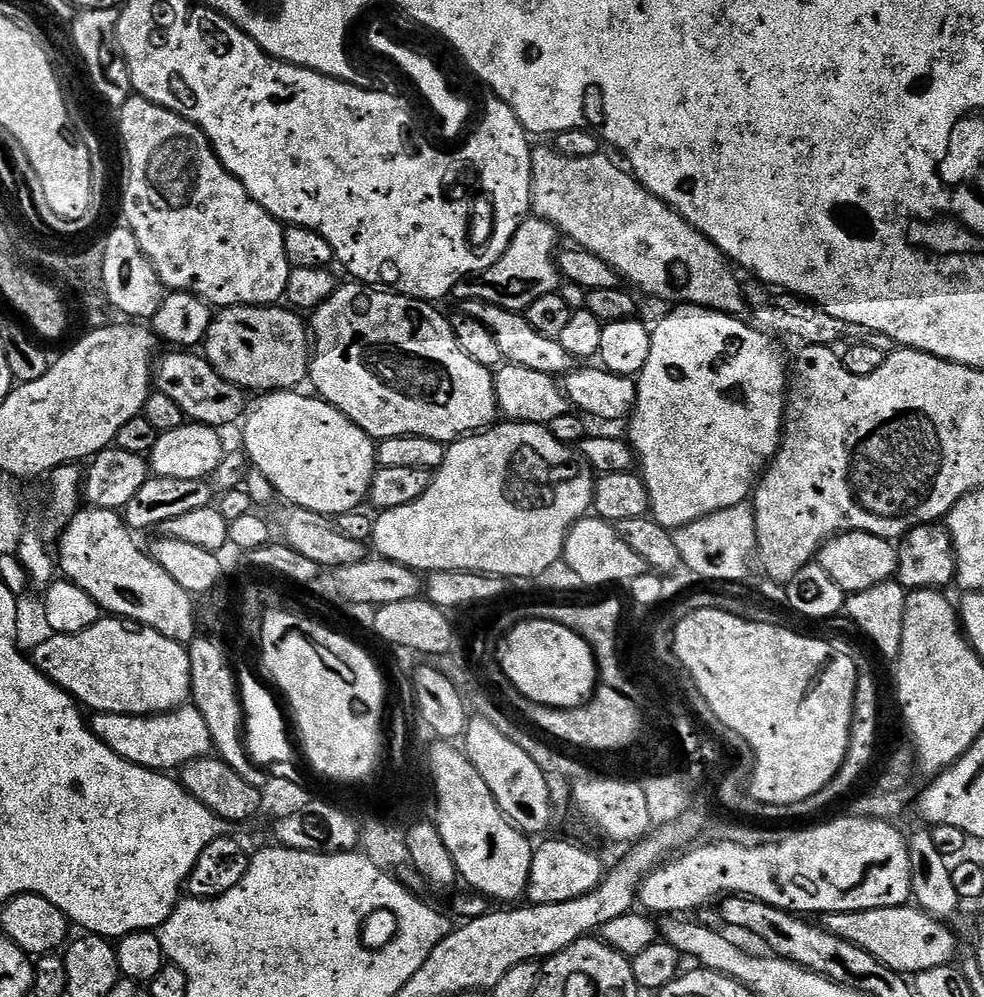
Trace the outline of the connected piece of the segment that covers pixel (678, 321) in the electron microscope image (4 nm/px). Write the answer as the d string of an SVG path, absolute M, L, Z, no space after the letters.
M693 304L676 306L671 311L669 316L662 317L652 328L650 358L646 358L646 366L636 380L636 406L632 409L631 417L626 424L628 427L626 439L636 453L638 472L643 476L648 491L652 519L657 520L663 528L675 530L718 510L726 510L726 506L745 503L753 495L762 473L776 459L776 452L780 448L786 415L786 385L789 373L786 371L786 360L784 364L779 350L776 349L777 341L769 333L751 323L743 324L745 322L743 319L727 316L724 312L715 312L709 308L699 308Z

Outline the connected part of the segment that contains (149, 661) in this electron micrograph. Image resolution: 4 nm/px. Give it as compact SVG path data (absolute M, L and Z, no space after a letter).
M101 618L97 624L81 632L52 634L49 637L49 640L42 641L33 652L30 652L32 664L47 680L53 680L63 692L70 693L85 709L93 708L91 710L93 713L113 712L114 714L126 714L127 716L157 716L159 712L172 712L181 707L192 695L192 675L190 674L190 658L188 657L187 647L179 644L176 640L158 634L158 630L147 628L144 624L137 624L134 620L123 618Z

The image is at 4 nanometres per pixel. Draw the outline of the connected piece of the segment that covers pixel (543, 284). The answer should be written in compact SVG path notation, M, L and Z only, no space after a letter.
M539 218L524 220L518 226L518 230L510 242L510 246L506 246L502 258L498 258L498 262L494 262L494 266L490 266L485 272L479 273L479 275L469 276L466 280L460 280L453 286L451 295L453 297L457 296L457 301L460 302L465 300L481 300L482 302L493 304L499 308L505 308L511 312L523 313L531 304L538 302L538 298L555 292L561 287L559 284L562 284L562 277L559 268L556 266L558 255L556 236L558 237L556 225Z

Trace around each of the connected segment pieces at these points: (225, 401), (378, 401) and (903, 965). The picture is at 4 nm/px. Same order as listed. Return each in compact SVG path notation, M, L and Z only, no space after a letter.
M172 350L169 356L161 355L154 364L154 388L155 391L166 394L166 398L182 406L185 417L193 424L205 424L217 430L224 430L227 424L232 424L241 419L246 412L246 404L244 408L245 389L239 388L236 384L226 382L226 378L222 378L222 374L218 374L218 370L214 370L214 366L210 366L210 362L204 359L203 355L197 354L192 350Z
M359 282L347 283L341 283L337 287L336 293L330 298L326 298L326 302L322 302L322 306L315 308L310 316L312 339L310 344L310 384L316 387L314 392L319 399L326 401L327 404L333 404L342 414L346 414L346 418L354 421L365 434L371 436L376 442L395 436L421 436L447 446L463 437L487 430L497 423L498 409L496 391L492 381L493 369L474 362L474 358L470 358L470 354L466 354L466 350L462 350L462 346L458 346L451 319L447 315L444 317L436 309L439 307L435 303L427 300L415 300L413 296L401 296L399 292L381 290L379 287Z
M918 906L833 912L823 917L822 927L838 938L846 938L846 942L854 942L854 946L864 948L874 958L878 958L878 962L901 974L943 968L957 959L956 936L948 929L951 927L945 921L936 920L928 912L923 912Z

